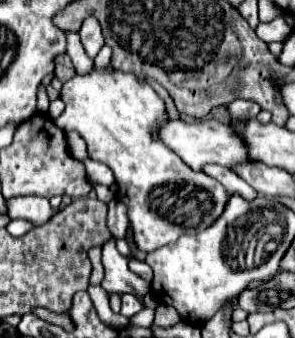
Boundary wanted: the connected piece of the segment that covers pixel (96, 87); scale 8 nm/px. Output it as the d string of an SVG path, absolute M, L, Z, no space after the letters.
M93 68L89 74L75 74L69 82L65 82L61 90L61 100L65 102L65 110L55 120L57 126L61 126L61 130L65 132L79 132L79 136L87 142L89 158L103 162L113 170L117 184L115 196L119 202L127 204L127 216L133 226L135 244L141 252L153 252L169 242L177 242L179 236L207 228L223 214L229 202L229 194L225 192L225 188L207 174L191 170L177 154L173 154L173 150L169 150L161 142L159 130L169 122L169 116L165 102L147 82L139 82L137 78L133 78L133 74L125 74L119 70L105 72Z

